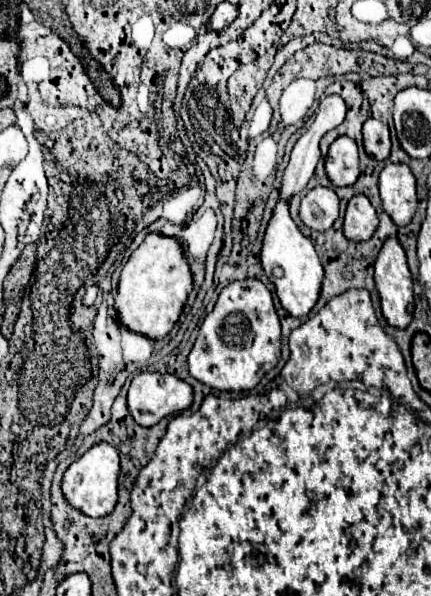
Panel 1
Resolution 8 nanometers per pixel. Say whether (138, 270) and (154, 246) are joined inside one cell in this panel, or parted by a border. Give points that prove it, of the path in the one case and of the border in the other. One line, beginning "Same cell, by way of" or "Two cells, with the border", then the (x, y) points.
Same cell, by way of (146, 258)

